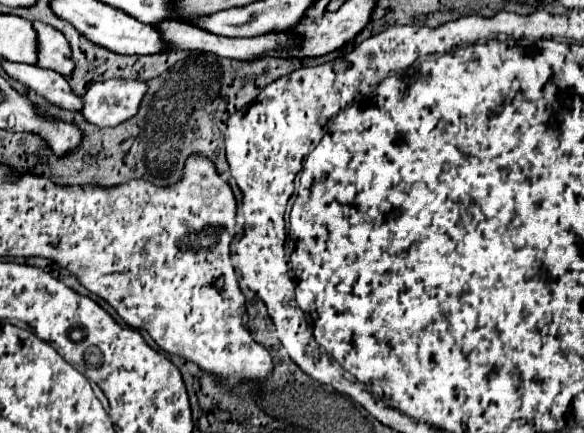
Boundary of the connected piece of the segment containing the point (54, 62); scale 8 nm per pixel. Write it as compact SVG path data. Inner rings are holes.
M34 21L34 29L38 33L38 65L52 69L64 77L72 75L74 61L66 37L58 29L38 21Z

